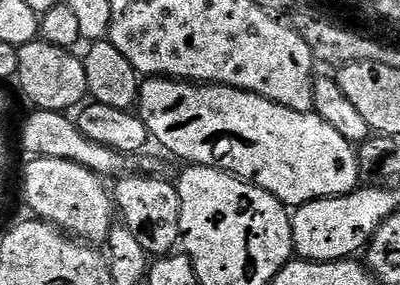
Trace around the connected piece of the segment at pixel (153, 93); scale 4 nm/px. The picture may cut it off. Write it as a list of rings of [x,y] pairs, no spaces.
[[[152,76],[140,83],[137,114],[145,122],[150,139],[154,143],[156,140],[165,151],[172,152],[177,159],[187,160],[183,162],[191,166],[200,164],[206,168],[221,168],[223,171],[230,172],[232,176],[237,176],[241,180],[253,182],[261,190],[273,194],[273,198],[277,198],[291,210],[314,200],[326,200],[328,196],[348,196],[350,192],[355,191],[361,184],[356,145],[350,144],[345,138],[341,138],[341,134],[337,134],[337,130],[333,130],[333,126],[329,126],[329,122],[322,120],[314,111],[298,112],[297,110],[289,110],[285,106],[266,100],[263,96],[258,96],[252,92],[242,92],[241,89],[232,88],[226,84],[200,84],[196,86],[194,83],[186,80],[172,80],[169,76]]]

